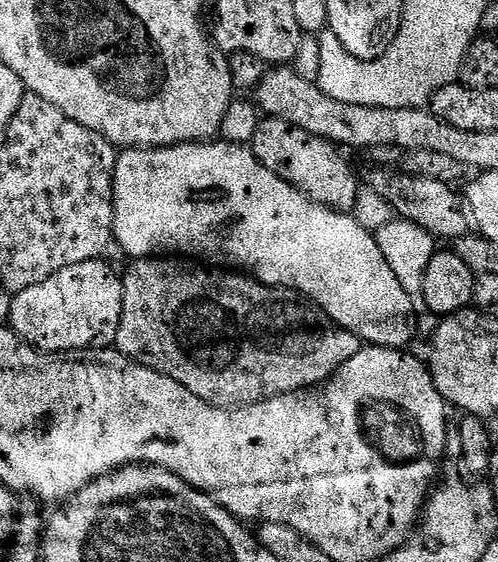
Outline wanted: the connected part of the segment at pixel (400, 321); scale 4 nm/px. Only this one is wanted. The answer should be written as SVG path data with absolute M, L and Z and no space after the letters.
M228 141L217 142L175 143L166 147L135 146L118 154L117 167L113 171L113 237L116 246L121 246L133 261L150 257L188 257L190 260L204 261L221 269L240 269L257 277L267 277L268 282L278 287L291 287L294 291L300 291L308 299L312 299L331 316L338 327L359 329L368 344L378 347L408 348L409 338L413 335L412 329L409 328L409 314L413 311L414 300L403 289L403 285L399 285L399 277L391 273L391 265L387 265L374 232L364 227L352 214L326 207L316 199L309 198L300 188L263 166L248 146Z

